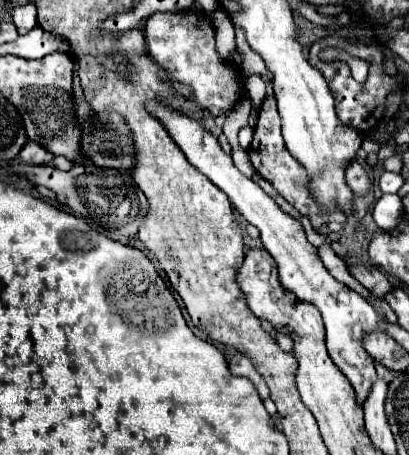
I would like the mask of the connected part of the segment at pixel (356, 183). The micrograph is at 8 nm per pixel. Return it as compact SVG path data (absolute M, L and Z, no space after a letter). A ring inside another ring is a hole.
M348 167L346 169L346 183L360 197L364 197L370 191L370 177L364 167Z

